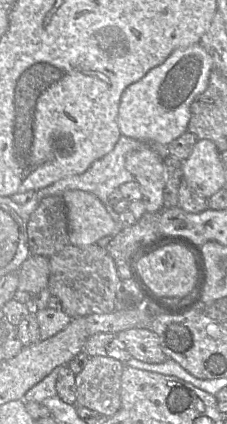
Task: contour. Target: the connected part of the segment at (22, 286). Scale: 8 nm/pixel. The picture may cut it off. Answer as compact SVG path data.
M30 255L18 270L18 290L36 295L49 283L49 258L41 255Z

